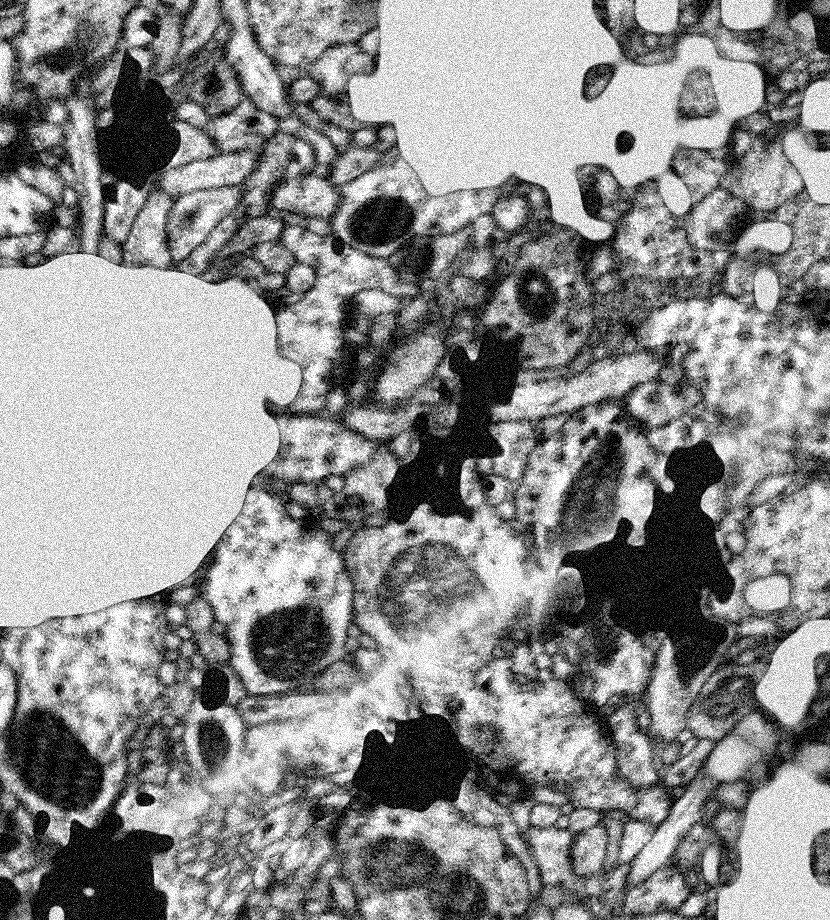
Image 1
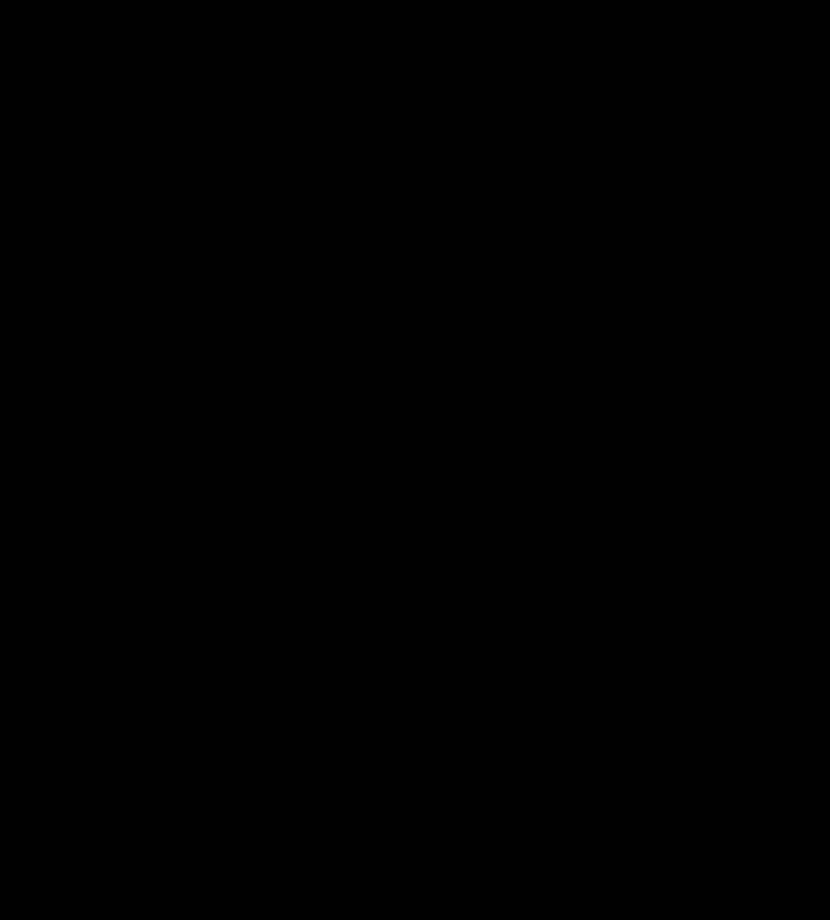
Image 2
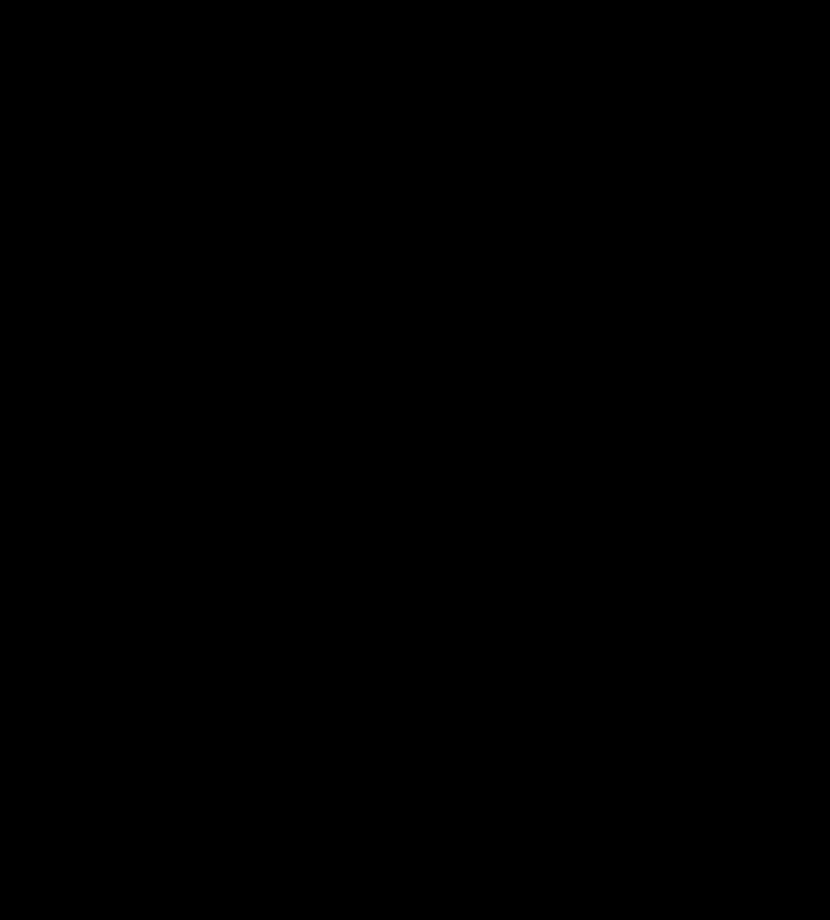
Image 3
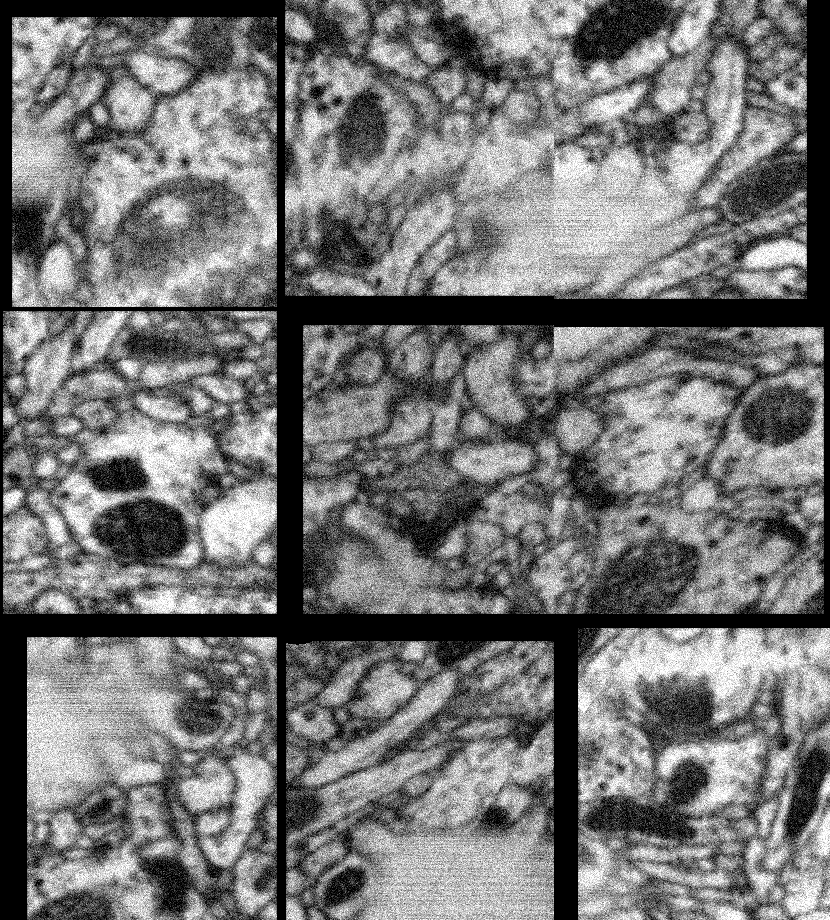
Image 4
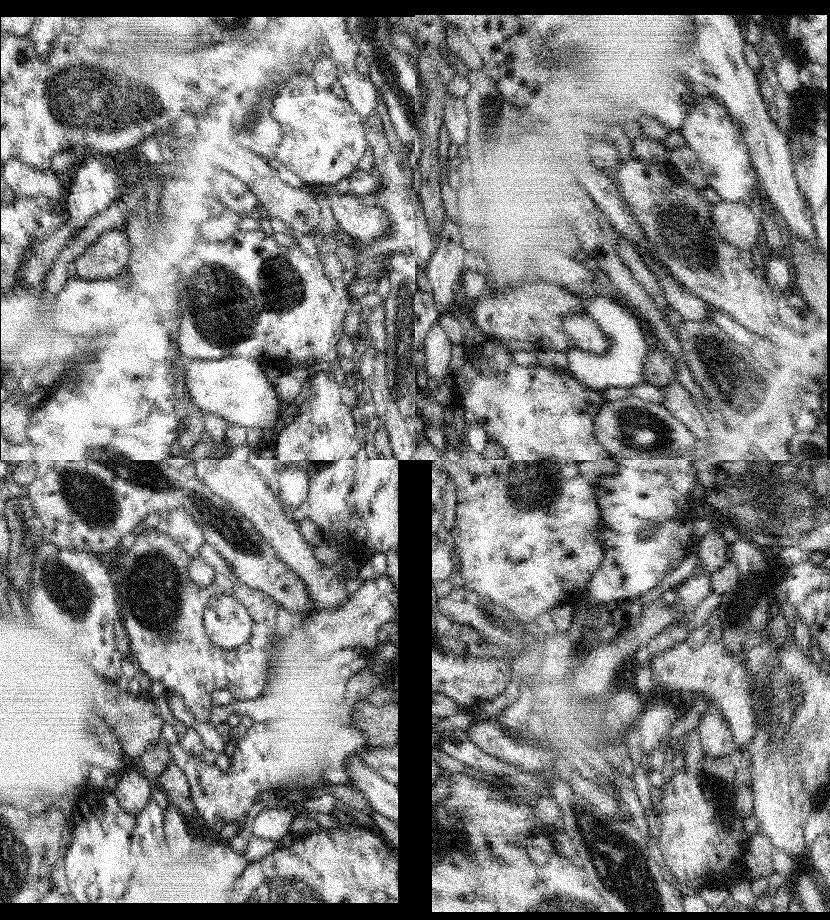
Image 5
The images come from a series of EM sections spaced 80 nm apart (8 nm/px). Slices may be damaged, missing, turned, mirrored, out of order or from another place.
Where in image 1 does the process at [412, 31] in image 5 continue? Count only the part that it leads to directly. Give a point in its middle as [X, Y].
[343, 69]

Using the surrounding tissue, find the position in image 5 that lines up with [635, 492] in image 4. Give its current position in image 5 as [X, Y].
[71, 852]

